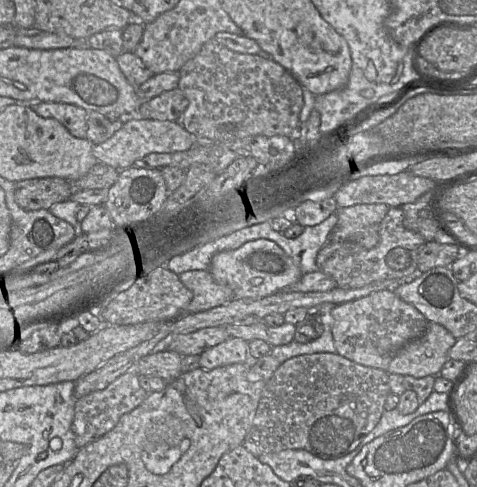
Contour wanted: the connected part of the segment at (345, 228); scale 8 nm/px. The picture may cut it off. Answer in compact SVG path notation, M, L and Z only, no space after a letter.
M358 204L337 208L337 223L328 236L328 242L316 257L320 270L322 264L338 248L338 243L355 242L366 249L375 247L379 241L380 223L389 208L385 204Z

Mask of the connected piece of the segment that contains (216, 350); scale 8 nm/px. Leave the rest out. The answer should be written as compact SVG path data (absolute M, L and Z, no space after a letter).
M229 337L224 342L208 348L200 354L199 364L201 368L210 370L221 366L236 363L248 363L248 342L237 337Z

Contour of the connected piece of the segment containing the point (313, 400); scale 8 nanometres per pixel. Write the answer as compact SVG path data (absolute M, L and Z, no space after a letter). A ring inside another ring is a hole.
M338 353L292 357L281 363L267 381L242 446L256 457L283 450L307 450L321 458L341 458L357 448L378 424L390 393L389 373L385 370L358 364Z

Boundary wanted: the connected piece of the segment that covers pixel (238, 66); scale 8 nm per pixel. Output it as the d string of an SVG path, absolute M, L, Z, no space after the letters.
M212 39L182 66L179 75L178 88L183 91L189 104L176 122L196 137L223 143L256 135L282 135L297 143L301 128L299 114L304 104L302 86L277 62L256 54L234 52Z

